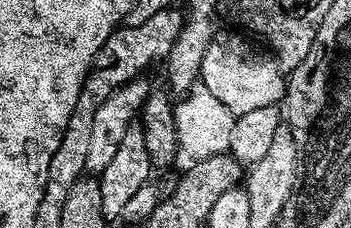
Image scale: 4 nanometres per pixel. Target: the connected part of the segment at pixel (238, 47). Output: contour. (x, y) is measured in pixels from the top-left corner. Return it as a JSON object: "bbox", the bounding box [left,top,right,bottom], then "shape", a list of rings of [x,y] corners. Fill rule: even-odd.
{"bbox":[200,37,287,116],"shape":[[[214,37],[206,50],[206,55],[203,56],[200,85],[207,88],[207,92],[211,92],[211,96],[215,96],[215,100],[219,100],[219,104],[223,104],[238,116],[243,113],[254,111],[255,108],[267,108],[268,106],[277,106],[285,97],[285,84],[287,81],[286,75],[283,73],[276,60],[272,58],[264,49],[256,50],[252,46],[252,41],[241,38],[221,38]]]}

